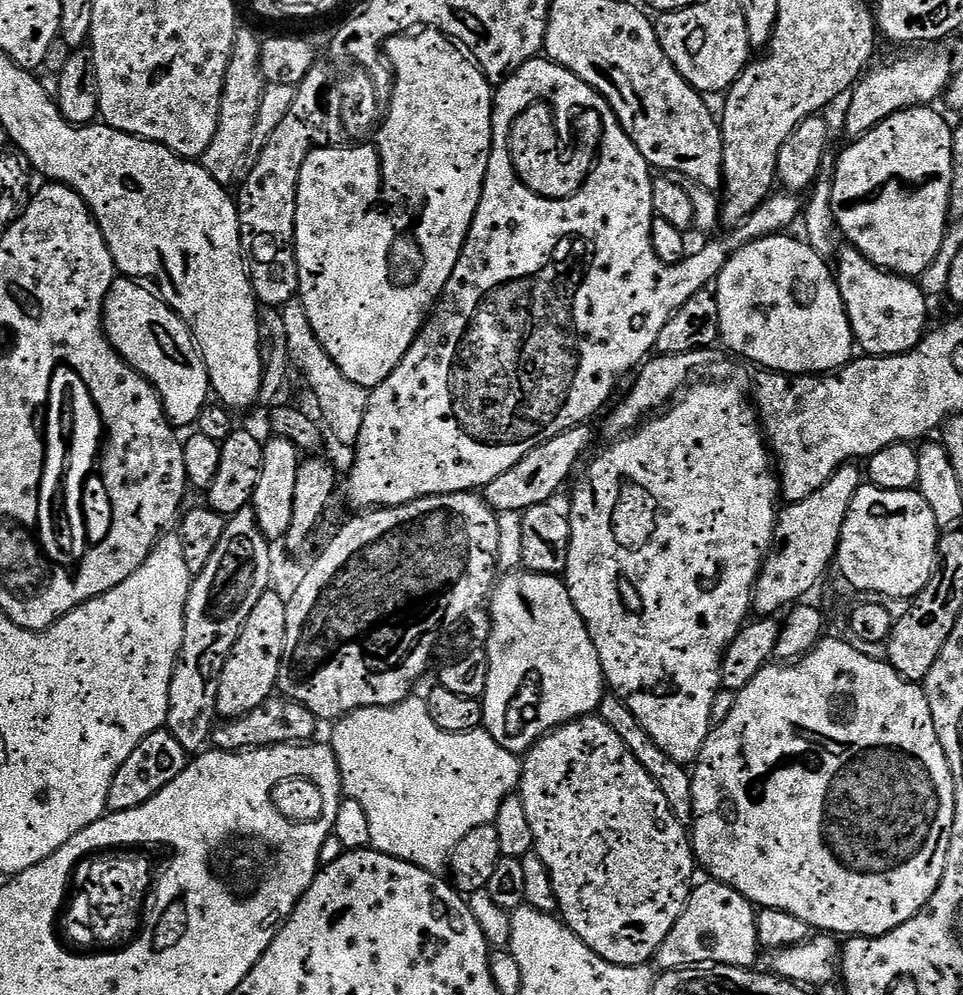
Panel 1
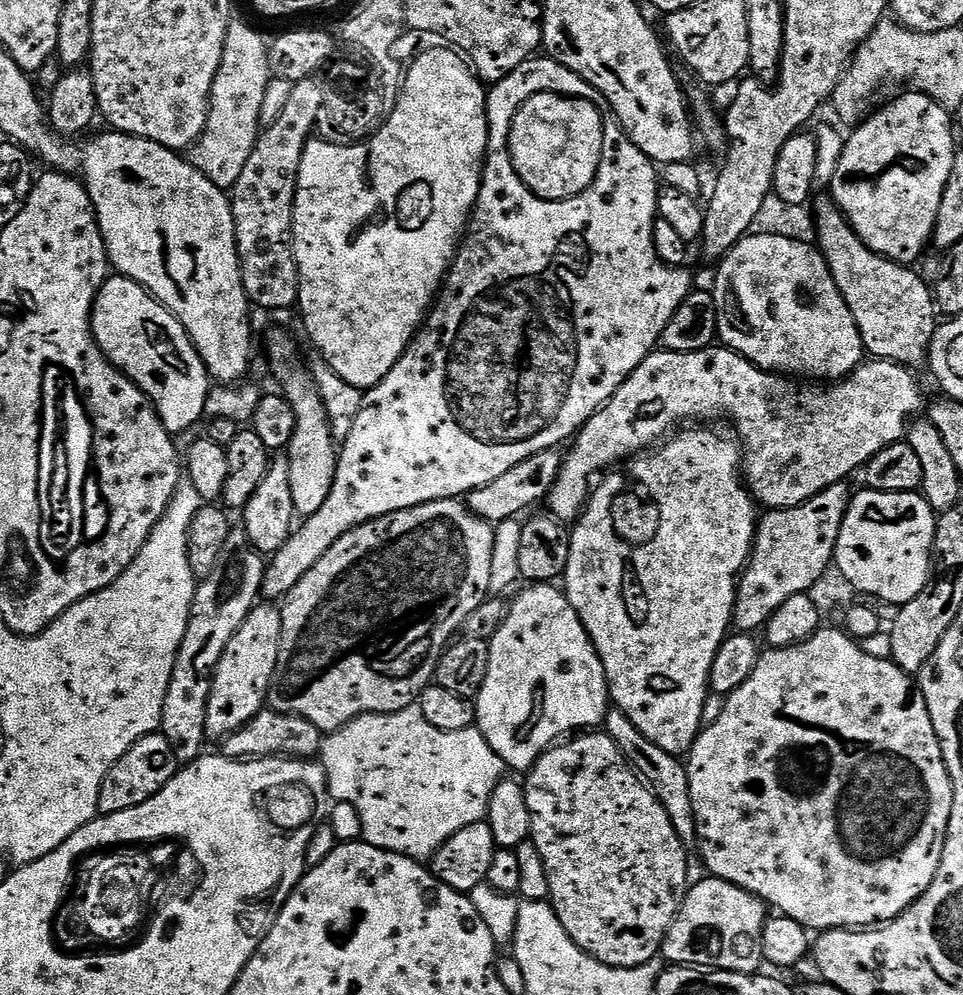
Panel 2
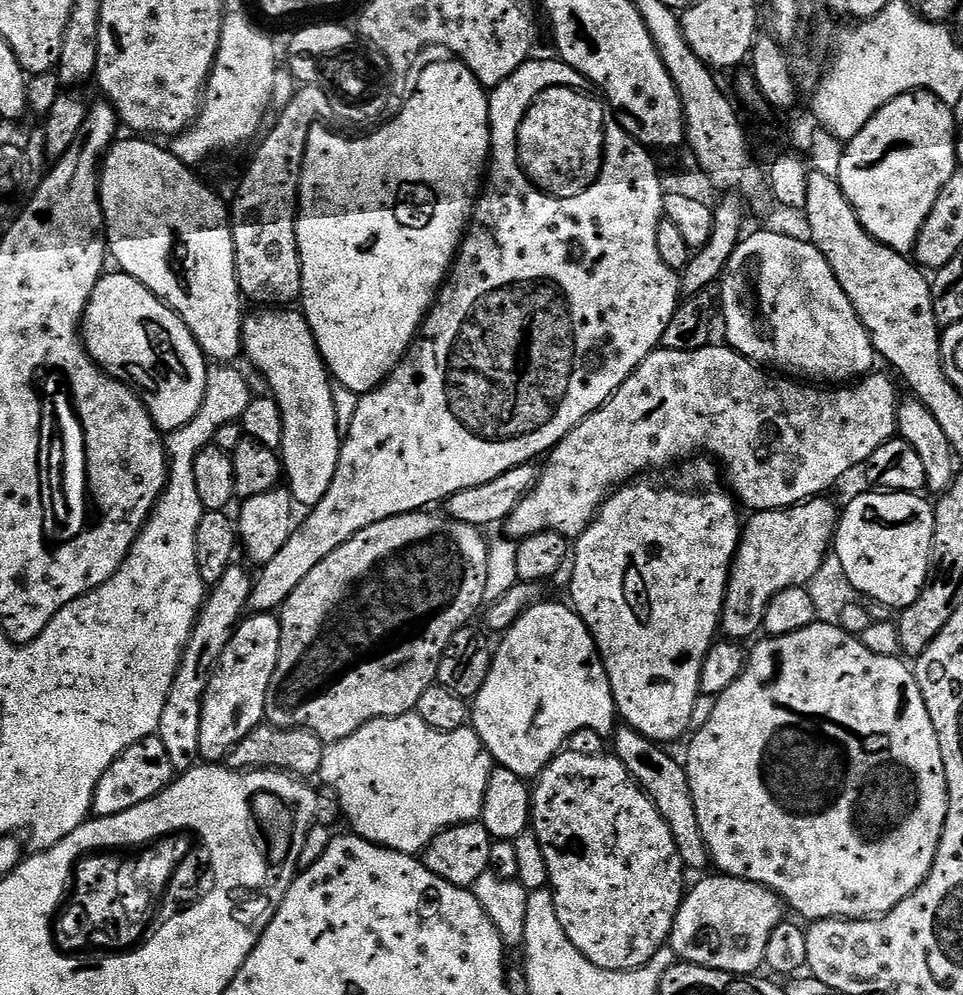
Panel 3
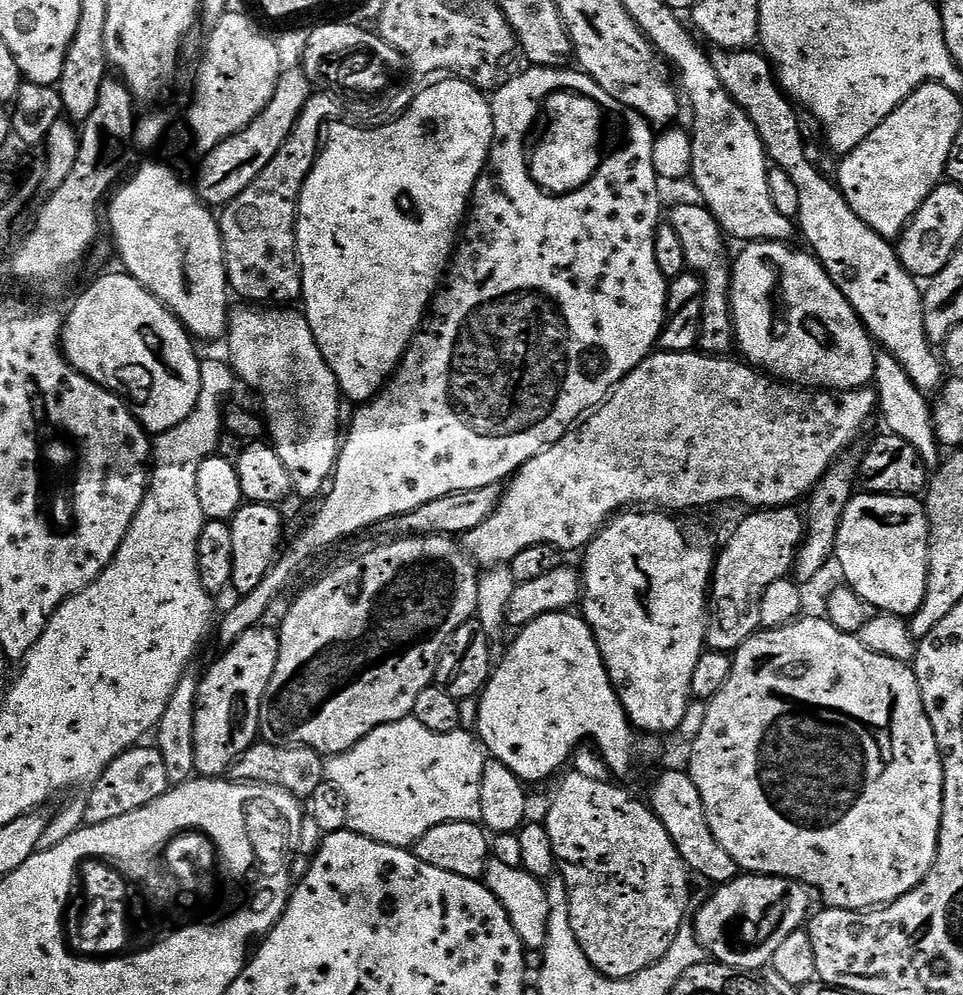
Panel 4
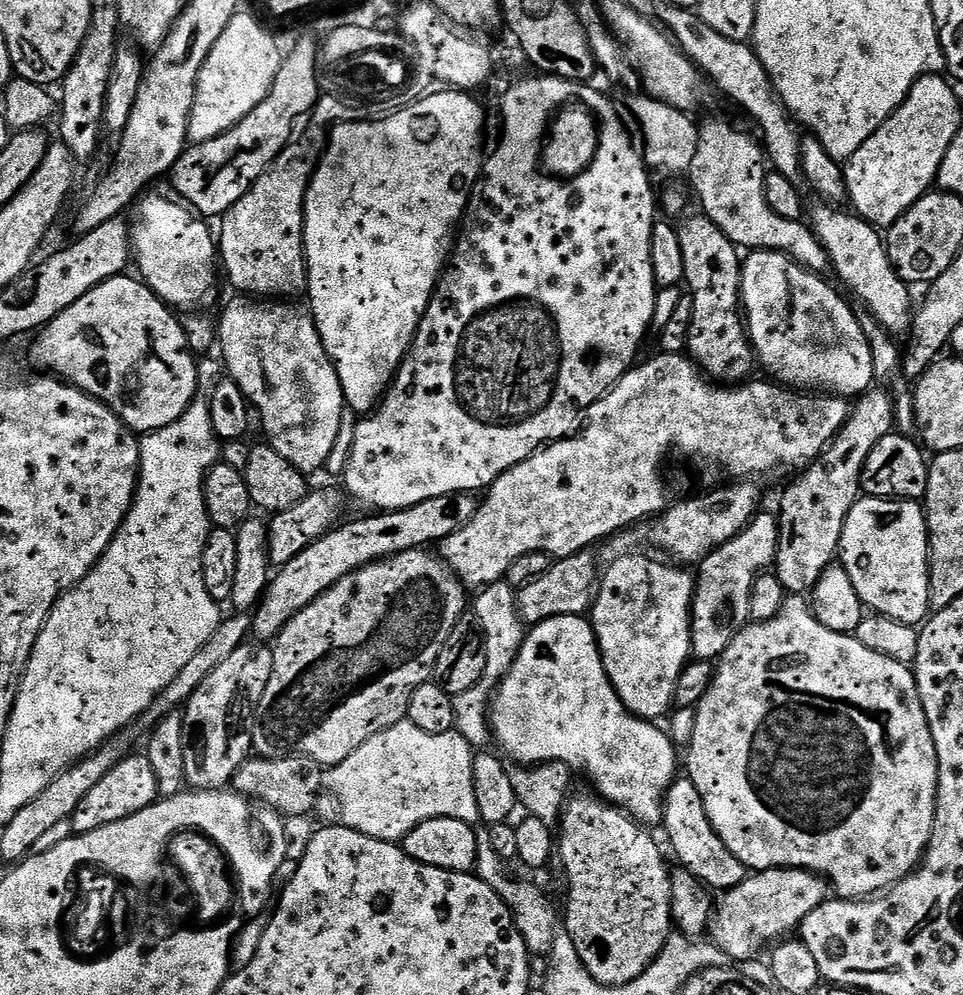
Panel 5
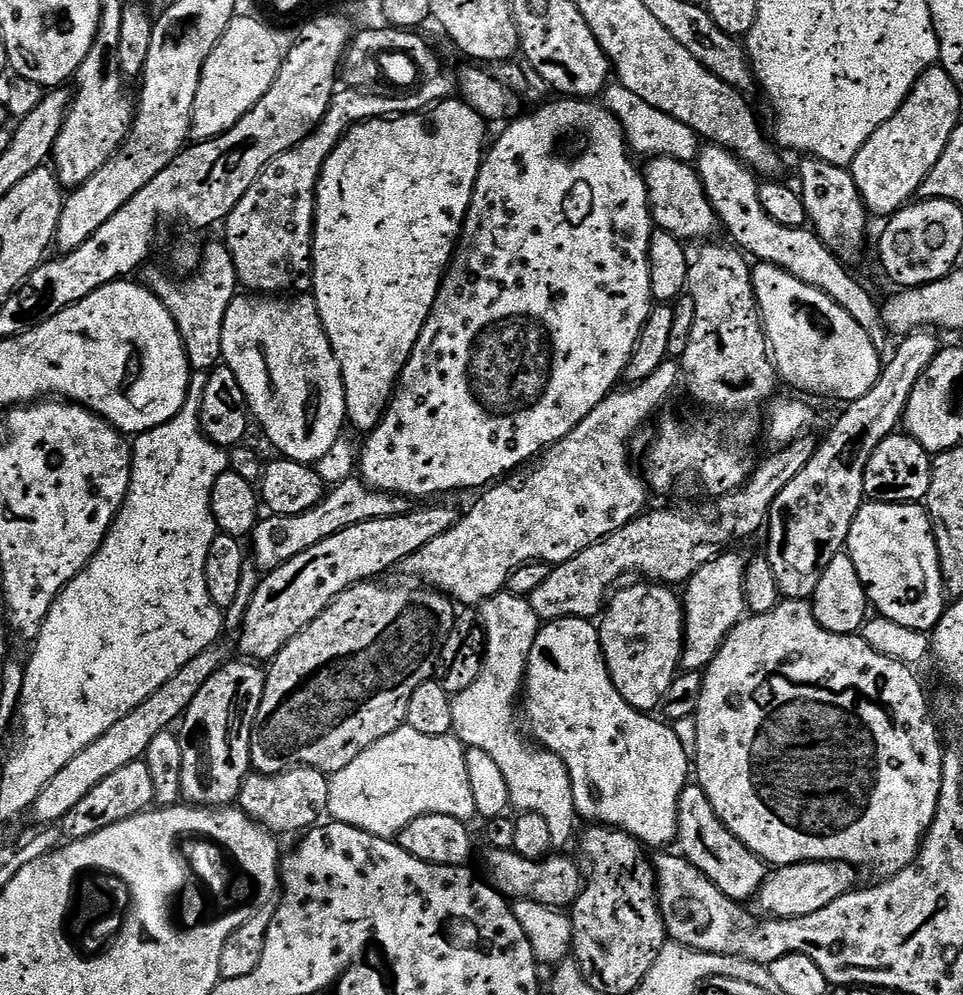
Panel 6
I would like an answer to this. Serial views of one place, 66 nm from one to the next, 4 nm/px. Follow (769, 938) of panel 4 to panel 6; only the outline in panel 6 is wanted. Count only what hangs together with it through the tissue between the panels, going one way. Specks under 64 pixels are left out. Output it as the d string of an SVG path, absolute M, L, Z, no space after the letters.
M811 860L805 864L786 864L777 867L767 873L764 885L760 887L759 911L769 917L786 920L795 916L814 914L814 910L822 910L830 906L830 902L853 891L858 884L856 872L857 869L853 865L843 864L841 860Z

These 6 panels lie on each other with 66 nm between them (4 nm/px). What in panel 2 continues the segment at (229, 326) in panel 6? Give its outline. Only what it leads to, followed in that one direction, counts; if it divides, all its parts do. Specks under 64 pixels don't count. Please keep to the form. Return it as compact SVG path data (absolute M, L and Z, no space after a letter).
M272 332L268 336L268 360L272 363L272 372L280 383L279 391L293 408L296 425L292 440L286 449L296 515L307 518L322 510L322 502L330 498L330 490L336 477L338 443L331 434L331 422L328 421L326 406L319 396L319 390L312 379L305 361L300 361L300 352L296 344L284 332Z

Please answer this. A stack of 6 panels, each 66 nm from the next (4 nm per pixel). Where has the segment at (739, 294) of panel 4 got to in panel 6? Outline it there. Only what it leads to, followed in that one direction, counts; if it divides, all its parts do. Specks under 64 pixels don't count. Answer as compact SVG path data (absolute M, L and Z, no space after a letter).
M757 263L752 269L752 285L768 350L783 383L785 380L808 398L825 396L851 402L862 398L878 382L882 358L874 350L874 342L834 298L806 286L806 282L798 282L794 274L773 264Z

